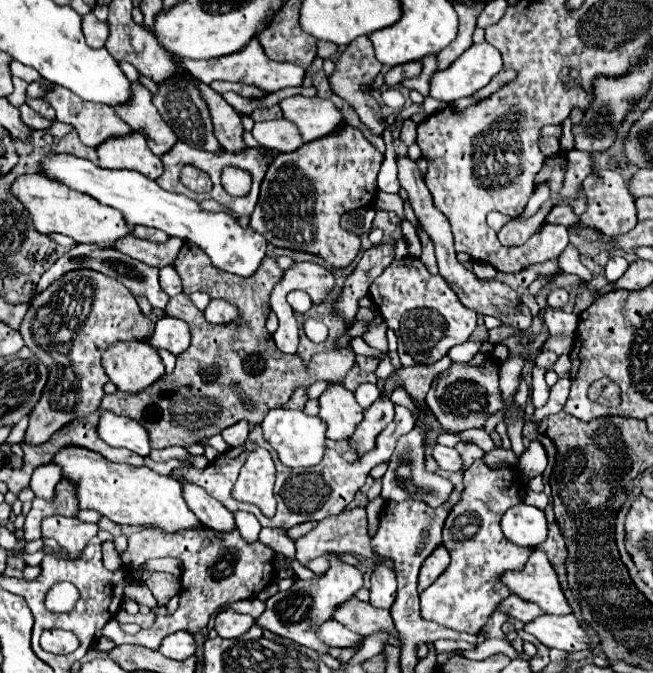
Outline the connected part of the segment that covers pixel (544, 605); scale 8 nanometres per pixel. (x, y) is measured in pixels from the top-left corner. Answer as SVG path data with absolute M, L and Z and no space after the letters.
M541 549L533 551L523 571L503 573L503 583L521 599L539 605L545 613L551 615L573 613L571 605L567 603L561 591L557 573Z

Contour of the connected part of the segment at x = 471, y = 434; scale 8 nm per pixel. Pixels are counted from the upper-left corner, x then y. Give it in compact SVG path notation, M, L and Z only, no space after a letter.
M471 429L471 431L463 431L463 433L459 433L459 435L465 437L465 439L469 439L469 441L473 441L473 443L479 445L483 451L491 451L491 449L495 447L485 429Z

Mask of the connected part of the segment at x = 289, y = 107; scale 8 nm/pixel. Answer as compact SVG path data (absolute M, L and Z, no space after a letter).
M287 97L281 103L283 109L283 117L293 121L305 143L327 137L335 131L339 131L343 127L345 117L339 113L339 109L329 101L329 99L321 99L321 97Z

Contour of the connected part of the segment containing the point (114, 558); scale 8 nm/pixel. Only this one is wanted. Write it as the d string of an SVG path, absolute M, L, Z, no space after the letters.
M103 543L103 565L105 565L109 571L123 569L123 561L121 561L119 553L115 551L113 543Z

